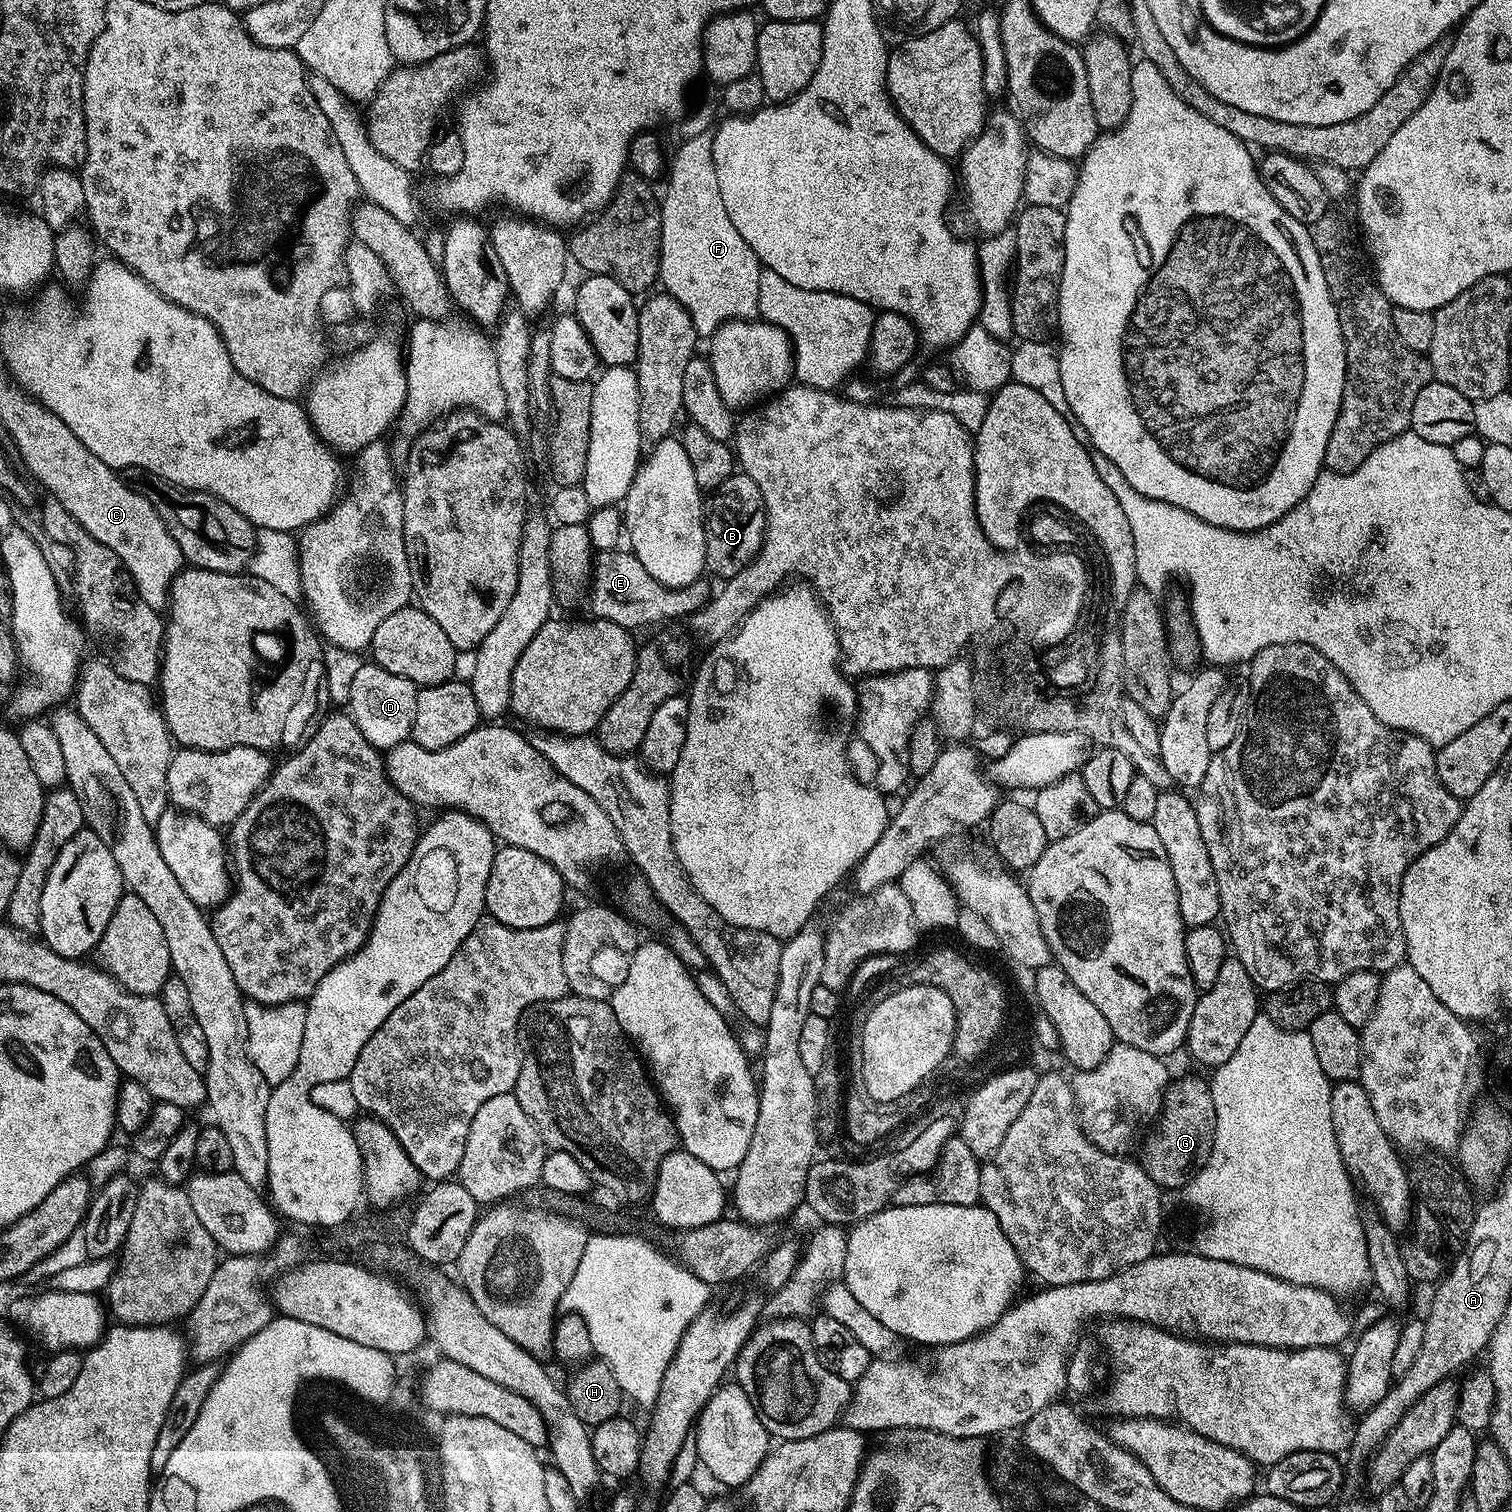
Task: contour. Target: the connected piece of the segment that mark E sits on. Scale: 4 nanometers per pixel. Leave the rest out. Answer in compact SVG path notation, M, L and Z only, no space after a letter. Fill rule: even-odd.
M631 550L597 551L590 573L592 593L588 600L592 603L591 615L629 630L636 630L639 624L660 624L679 616L688 618L699 612L710 599L706 581L701 578L685 588L667 588L658 582L658 578L650 576L646 566L638 562Z

